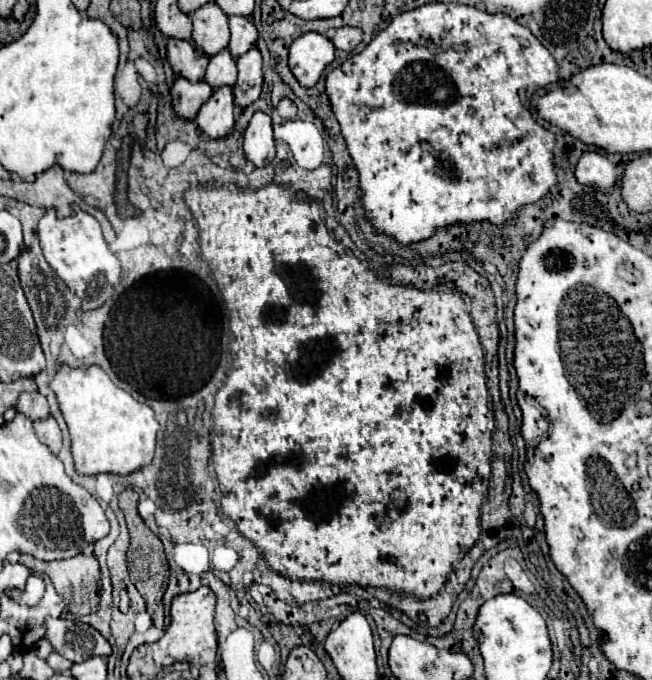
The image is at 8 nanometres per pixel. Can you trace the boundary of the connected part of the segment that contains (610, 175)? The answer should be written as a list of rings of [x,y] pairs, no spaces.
[[[587,152],[579,158],[575,166],[577,182],[593,186],[595,190],[609,190],[615,184],[615,166],[597,152]]]

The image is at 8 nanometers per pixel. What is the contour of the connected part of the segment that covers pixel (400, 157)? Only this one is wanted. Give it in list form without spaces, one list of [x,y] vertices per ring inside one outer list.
[[[425,4],[425,6],[419,6],[417,10],[409,10],[409,12],[405,12],[405,14],[399,14],[397,18],[393,18],[393,22],[391,22],[385,30],[381,30],[381,34],[377,34],[377,36],[365,46],[365,50],[361,50],[359,54],[353,54],[349,60],[345,60],[341,66],[337,66],[335,70],[331,70],[331,72],[327,74],[327,96],[329,96],[329,100],[331,100],[331,108],[333,108],[333,112],[335,112],[337,120],[339,120],[339,124],[341,124],[341,132],[343,132],[343,138],[345,138],[345,142],[347,142],[349,154],[351,154],[355,166],[357,166],[359,184],[361,184],[361,190],[363,190],[363,206],[365,206],[365,214],[367,214],[367,218],[371,220],[371,224],[373,224],[379,232],[385,232],[385,234],[393,236],[399,244],[411,244],[411,242],[419,242],[419,240],[425,240],[425,238],[433,236],[433,232],[435,232],[437,228],[451,226],[451,224],[457,224],[457,222],[481,222],[481,220],[489,220],[489,222],[493,222],[493,224],[503,224],[503,222],[511,216],[511,212],[515,212],[517,208],[521,208],[521,206],[525,206],[525,204],[531,204],[531,202],[537,202],[539,198],[543,198],[543,196],[549,192],[549,188],[551,188],[553,184],[557,184],[557,176],[555,176],[553,162],[551,162],[555,136],[553,136],[549,130],[545,130],[543,126],[539,126],[539,124],[531,118],[531,114],[529,114],[529,110],[527,110],[527,104],[529,104],[529,100],[531,100],[531,96],[533,96],[533,92],[535,92],[537,88],[547,86],[547,84],[551,84],[551,82],[555,82],[555,80],[557,80],[557,62],[553,60],[553,56],[549,54],[549,50],[531,34],[529,28],[517,24],[517,22],[515,22],[513,18],[509,18],[507,14],[489,14],[489,12],[483,12],[483,10],[477,10],[477,8],[473,8],[473,6],[465,6],[465,4]]]

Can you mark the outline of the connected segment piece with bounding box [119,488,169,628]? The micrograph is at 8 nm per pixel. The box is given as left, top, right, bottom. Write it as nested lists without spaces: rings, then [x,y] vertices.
[[[125,488],[119,494],[119,508],[125,514],[129,534],[131,534],[131,544],[129,544],[129,550],[127,550],[127,566],[129,566],[129,574],[131,574],[133,584],[137,586],[137,590],[141,592],[141,596],[147,602],[147,612],[151,614],[153,624],[157,628],[163,628],[163,604],[161,604],[161,600],[163,600],[163,594],[165,594],[167,584],[169,584],[169,564],[167,564],[161,540],[147,528],[147,524],[139,516],[137,504],[139,504],[139,494],[133,488]]]

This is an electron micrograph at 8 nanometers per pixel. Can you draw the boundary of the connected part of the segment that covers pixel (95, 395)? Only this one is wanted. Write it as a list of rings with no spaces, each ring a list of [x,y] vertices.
[[[63,364],[51,380],[51,390],[55,392],[59,406],[61,406],[61,412],[63,412],[63,418],[69,426],[71,454],[73,454],[77,474],[87,474],[87,476],[101,474],[101,472],[129,474],[129,472],[133,472],[133,464],[139,464],[139,466],[151,464],[157,444],[157,430],[161,428],[161,424],[155,420],[153,408],[137,402],[129,392],[119,388],[105,374],[103,368],[99,368],[99,366],[71,368],[71,366]]]

